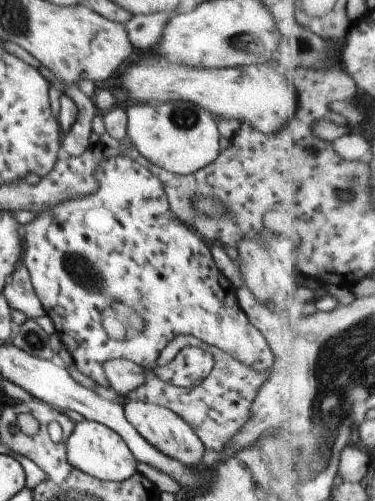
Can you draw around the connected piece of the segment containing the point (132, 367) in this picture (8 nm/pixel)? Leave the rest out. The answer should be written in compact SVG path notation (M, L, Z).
M113 359L103 364L111 388L124 397L145 384L145 367L132 360Z

